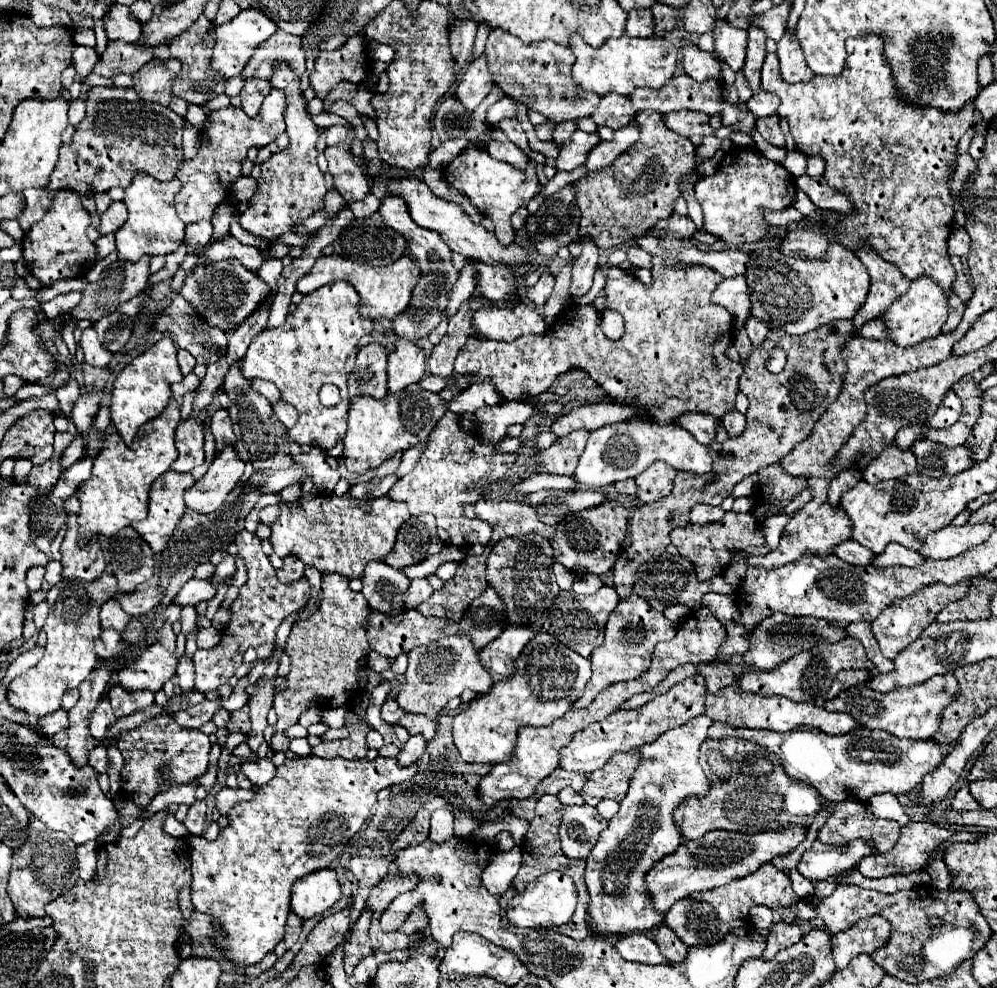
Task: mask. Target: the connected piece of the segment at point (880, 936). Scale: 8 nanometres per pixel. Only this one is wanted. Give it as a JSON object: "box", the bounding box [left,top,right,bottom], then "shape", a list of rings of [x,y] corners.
{"box":[833,916,891,968],"shape":[[[871,916],[855,922],[851,928],[833,934],[833,958],[837,968],[847,968],[847,964],[859,954],[871,954],[873,950],[885,946],[891,936],[891,926],[881,916]]]}

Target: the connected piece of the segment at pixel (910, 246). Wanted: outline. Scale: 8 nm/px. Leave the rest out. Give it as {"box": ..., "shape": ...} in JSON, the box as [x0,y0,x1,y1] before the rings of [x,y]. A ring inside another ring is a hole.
{"box":[761,36,973,292],"shape":[[[861,36],[847,40],[847,66],[841,76],[815,76],[807,84],[785,84],[779,74],[779,60],[775,54],[767,54],[761,70],[761,88],[777,94],[781,98],[779,116],[787,118],[791,134],[797,142],[797,148],[805,156],[821,156],[827,160],[827,172],[823,174],[825,182],[843,192],[851,202],[853,210],[841,214],[837,220],[827,220],[817,212],[811,212],[805,220],[809,224],[825,222],[831,230],[825,234],[815,228],[793,230],[787,234],[787,240],[781,246],[781,252],[787,256],[799,256],[803,260],[825,260],[829,244],[837,242],[851,252],[857,252],[863,244],[877,252],[885,262],[897,266],[897,270],[909,278],[929,276],[945,292],[949,292],[955,270],[947,254],[947,238],[953,230],[953,202],[949,190],[949,178],[953,176],[951,164],[955,162],[957,144],[961,136],[973,126],[973,104],[967,104],[957,114],[941,112],[937,108],[911,108],[895,94],[895,84],[891,68],[883,58],[883,40],[877,36]]]}

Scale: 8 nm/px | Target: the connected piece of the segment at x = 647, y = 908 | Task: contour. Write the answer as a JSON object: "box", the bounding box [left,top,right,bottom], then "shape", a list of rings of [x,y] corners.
{"box":[585,716,711,936],"shape":[[[697,716],[639,748],[643,760],[631,778],[627,796],[621,800],[621,810],[609,820],[609,828],[601,832],[599,842],[587,858],[585,882],[591,896],[589,926],[599,936],[645,932],[663,924],[665,914],[653,908],[653,900],[645,892],[645,872],[657,860],[673,854],[681,844],[681,834],[671,812],[685,798],[703,796],[711,788],[699,764],[699,746],[707,738],[711,722],[709,716]]]}

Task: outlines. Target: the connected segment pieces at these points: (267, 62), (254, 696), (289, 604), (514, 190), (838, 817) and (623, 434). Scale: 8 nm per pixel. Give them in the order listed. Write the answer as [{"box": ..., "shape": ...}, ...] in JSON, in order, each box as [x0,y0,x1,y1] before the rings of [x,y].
[{"box":[243,30,305,80],"shape":[[[277,30],[269,40],[265,40],[249,60],[249,64],[243,70],[243,78],[261,78],[271,80],[273,78],[273,64],[285,62],[289,64],[297,76],[301,78],[305,74],[305,52],[301,48],[301,38],[287,34],[283,30]]]},{"box":[249,678,273,752],"shape":[[[273,678],[263,682],[257,680],[249,692],[249,718],[251,718],[251,732],[249,732],[249,748],[257,752],[263,744],[263,730],[267,728],[267,712],[273,708]]]},{"box":[193,530,311,692],"shape":[[[243,530],[237,534],[237,548],[239,548],[239,556],[245,560],[247,572],[249,572],[249,580],[247,584],[241,588],[237,600],[231,604],[233,610],[233,618],[229,622],[229,626],[221,632],[221,642],[219,646],[211,648],[211,650],[197,650],[193,660],[195,660],[195,686],[201,692],[209,692],[209,690],[217,690],[221,684],[227,684],[233,676],[235,670],[243,664],[243,654],[247,652],[247,648],[255,648],[259,654],[259,662],[267,660],[273,652],[275,646],[275,632],[279,628],[279,624],[289,616],[299,612],[311,596],[311,588],[307,578],[297,580],[295,584],[281,584],[275,576],[273,566],[269,564],[269,558],[263,554],[261,550],[261,540]]]},{"box":[443,146,541,244],"shape":[[[469,146],[467,150],[463,150],[455,160],[451,160],[447,164],[443,178],[447,180],[449,186],[453,186],[461,194],[465,194],[483,216],[487,216],[495,222],[495,234],[501,244],[513,242],[513,228],[511,228],[513,212],[521,206],[527,206],[529,200],[535,198],[541,190],[533,160],[529,160],[525,170],[511,168],[509,164],[493,160],[483,146]]]},{"box":[817,802,901,854],"shape":[[[835,802],[835,812],[819,830],[817,838],[823,844],[831,844],[831,846],[847,846],[851,840],[865,840],[871,842],[873,848],[883,854],[893,848],[893,844],[899,840],[899,834],[901,834],[901,826],[897,822],[875,818],[865,802]]]},{"box":[575,420,711,488],"shape":[[[623,420],[617,424],[607,424],[605,428],[597,428],[589,434],[585,452],[579,458],[579,466],[575,476],[581,484],[591,488],[609,486],[617,480],[635,478],[643,470],[647,470],[653,462],[663,460],[671,464],[677,472],[689,472],[691,476],[711,472],[711,456],[705,444],[699,444],[685,428],[677,422],[673,424],[657,424],[651,420]]]}]

